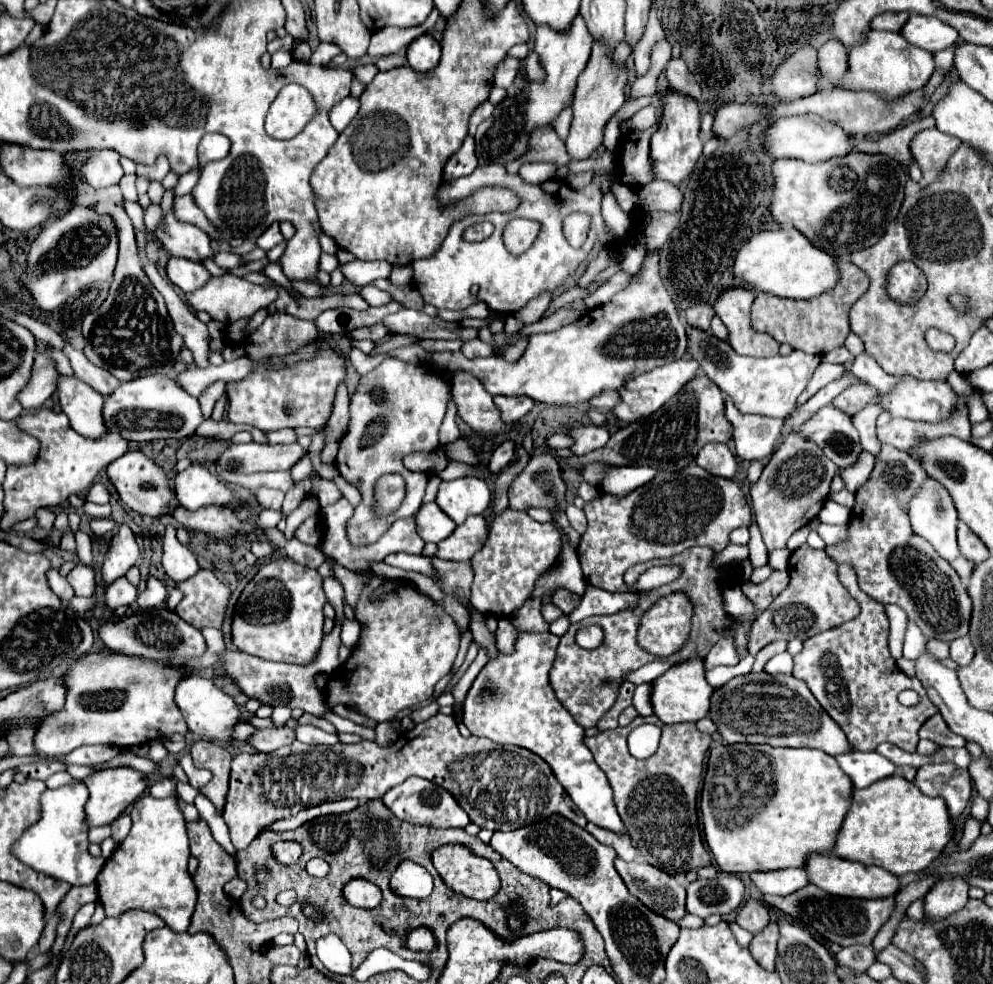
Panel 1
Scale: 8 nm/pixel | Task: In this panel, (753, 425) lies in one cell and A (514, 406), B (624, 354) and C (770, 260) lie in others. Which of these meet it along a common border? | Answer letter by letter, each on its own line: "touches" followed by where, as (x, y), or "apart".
A: apart
B: apart
C: apart

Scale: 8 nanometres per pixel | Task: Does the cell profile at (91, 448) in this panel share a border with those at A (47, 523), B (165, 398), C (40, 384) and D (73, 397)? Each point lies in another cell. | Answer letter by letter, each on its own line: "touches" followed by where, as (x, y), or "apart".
A: touches (42, 507)
B: touches (121, 436)
C: touches (33, 410)
D: touches (79, 432)

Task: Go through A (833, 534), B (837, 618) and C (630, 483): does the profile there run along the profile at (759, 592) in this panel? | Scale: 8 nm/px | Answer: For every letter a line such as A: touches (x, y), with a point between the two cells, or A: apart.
A: apart
B: touches (777, 594)
C: apart

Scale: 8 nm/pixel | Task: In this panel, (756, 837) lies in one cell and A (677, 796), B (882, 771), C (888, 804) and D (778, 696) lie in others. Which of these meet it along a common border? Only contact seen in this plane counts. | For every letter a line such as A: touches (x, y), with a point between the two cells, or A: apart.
A: touches (698, 809)
B: touches (843, 772)
C: touches (842, 820)
D: touches (781, 747)

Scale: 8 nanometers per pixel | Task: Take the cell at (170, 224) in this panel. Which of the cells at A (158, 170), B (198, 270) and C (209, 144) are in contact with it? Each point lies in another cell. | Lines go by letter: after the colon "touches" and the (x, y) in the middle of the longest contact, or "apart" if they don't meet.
A: apart
B: touches (187, 258)
C: apart

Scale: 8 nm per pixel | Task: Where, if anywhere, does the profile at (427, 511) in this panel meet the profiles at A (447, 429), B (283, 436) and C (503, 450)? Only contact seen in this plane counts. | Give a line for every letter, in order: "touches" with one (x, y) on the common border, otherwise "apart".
A: apart
B: apart
C: apart

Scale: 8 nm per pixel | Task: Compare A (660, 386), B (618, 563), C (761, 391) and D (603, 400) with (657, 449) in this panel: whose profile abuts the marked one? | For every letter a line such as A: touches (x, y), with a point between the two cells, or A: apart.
A: touches (665, 402)
B: touches (675, 470)
C: touches (713, 382)
D: apart

